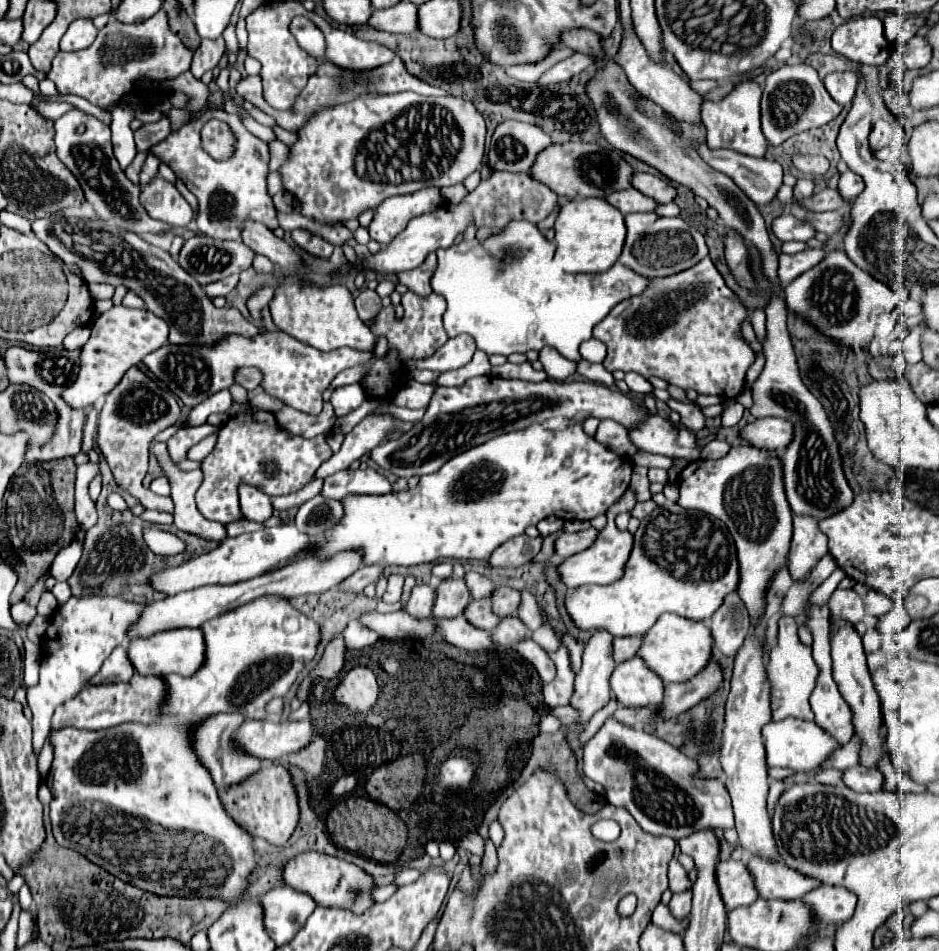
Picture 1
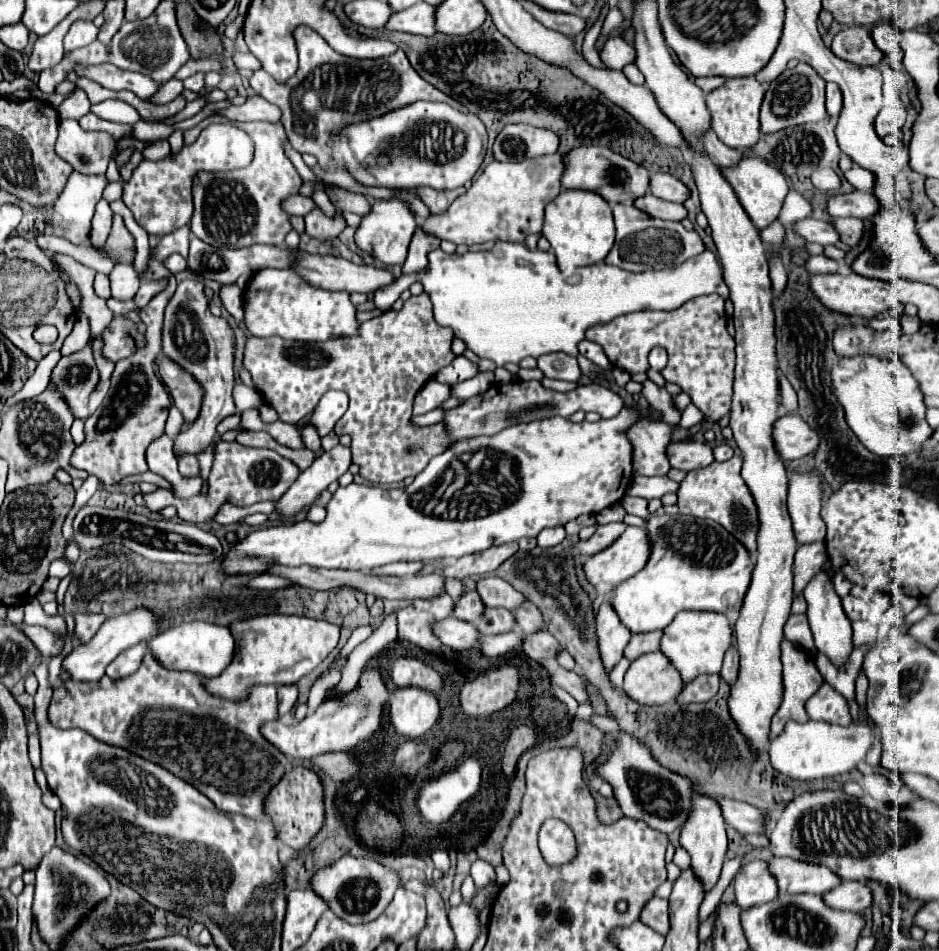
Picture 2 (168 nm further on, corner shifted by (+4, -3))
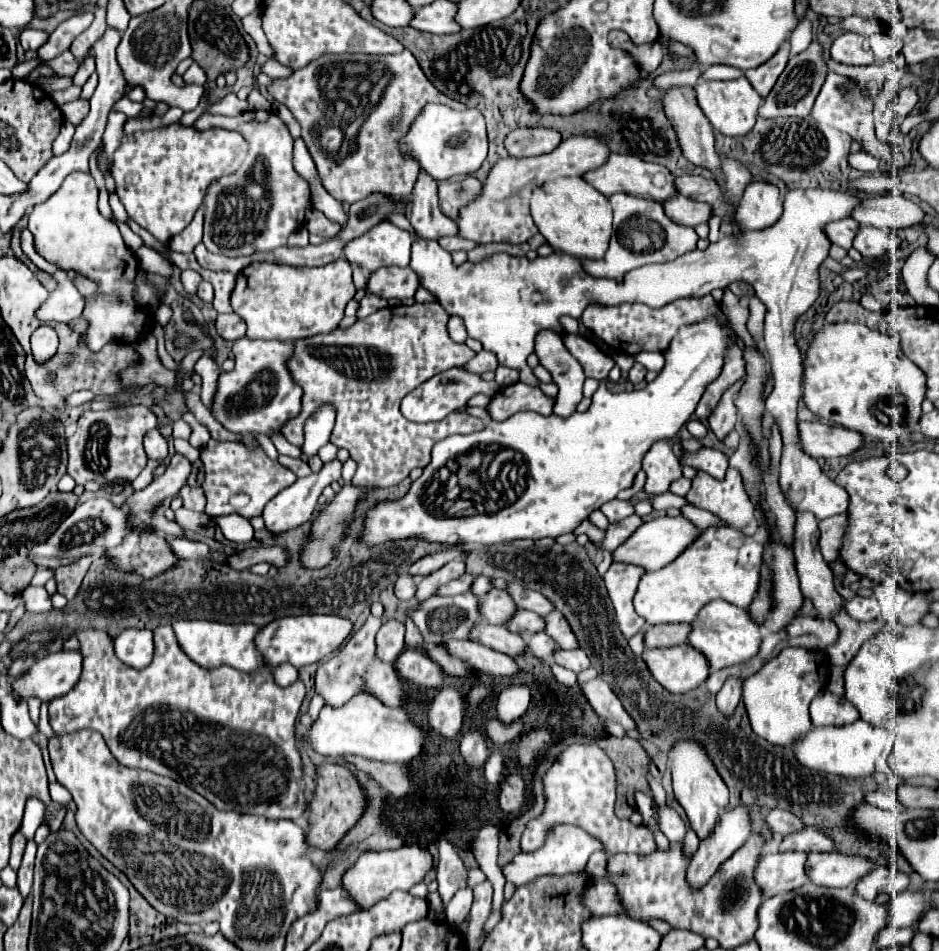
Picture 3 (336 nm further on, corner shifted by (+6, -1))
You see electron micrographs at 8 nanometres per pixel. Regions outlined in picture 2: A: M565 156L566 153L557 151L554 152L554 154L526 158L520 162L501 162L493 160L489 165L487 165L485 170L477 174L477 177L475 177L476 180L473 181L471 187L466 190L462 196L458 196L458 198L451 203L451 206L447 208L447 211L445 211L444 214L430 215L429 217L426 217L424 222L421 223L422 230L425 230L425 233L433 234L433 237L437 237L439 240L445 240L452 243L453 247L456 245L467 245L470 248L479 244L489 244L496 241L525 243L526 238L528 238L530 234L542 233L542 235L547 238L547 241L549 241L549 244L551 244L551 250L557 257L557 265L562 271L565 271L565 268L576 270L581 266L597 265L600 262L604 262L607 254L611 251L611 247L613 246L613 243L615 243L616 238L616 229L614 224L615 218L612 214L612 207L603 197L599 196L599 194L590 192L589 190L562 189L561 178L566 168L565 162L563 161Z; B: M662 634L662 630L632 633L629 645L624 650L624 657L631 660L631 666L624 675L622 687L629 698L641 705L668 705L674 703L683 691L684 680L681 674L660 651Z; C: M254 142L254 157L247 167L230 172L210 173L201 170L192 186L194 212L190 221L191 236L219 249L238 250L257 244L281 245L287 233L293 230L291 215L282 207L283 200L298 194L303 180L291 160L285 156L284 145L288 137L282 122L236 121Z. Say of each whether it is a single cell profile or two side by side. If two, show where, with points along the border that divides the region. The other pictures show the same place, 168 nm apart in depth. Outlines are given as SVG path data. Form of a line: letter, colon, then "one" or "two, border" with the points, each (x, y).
A: two, border (561, 188), (556, 196), (544, 207), (542, 232)
B: two, border (659, 651), (644, 653), (631, 661)
C: one

